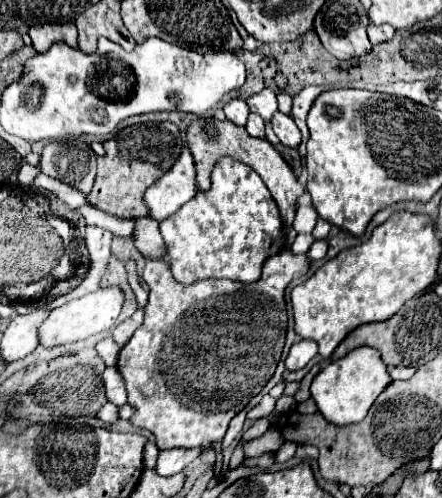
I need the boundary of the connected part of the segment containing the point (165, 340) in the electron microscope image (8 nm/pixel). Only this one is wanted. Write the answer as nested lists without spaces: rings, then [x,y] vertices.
[[[149,219],[137,223],[135,247],[147,263],[143,279],[149,285],[149,303],[143,325],[121,349],[117,361],[117,369],[127,387],[127,403],[135,407],[129,421],[135,427],[149,429],[155,435],[155,445],[205,447],[211,441],[221,441],[229,421],[265,387],[281,359],[287,329],[285,287],[307,273],[307,257],[291,255],[289,251],[273,255],[273,259],[265,263],[259,283],[253,285],[233,283],[229,279],[205,279],[193,287],[183,287],[169,275],[169,267],[159,261],[165,245],[157,223],[149,223]]]

